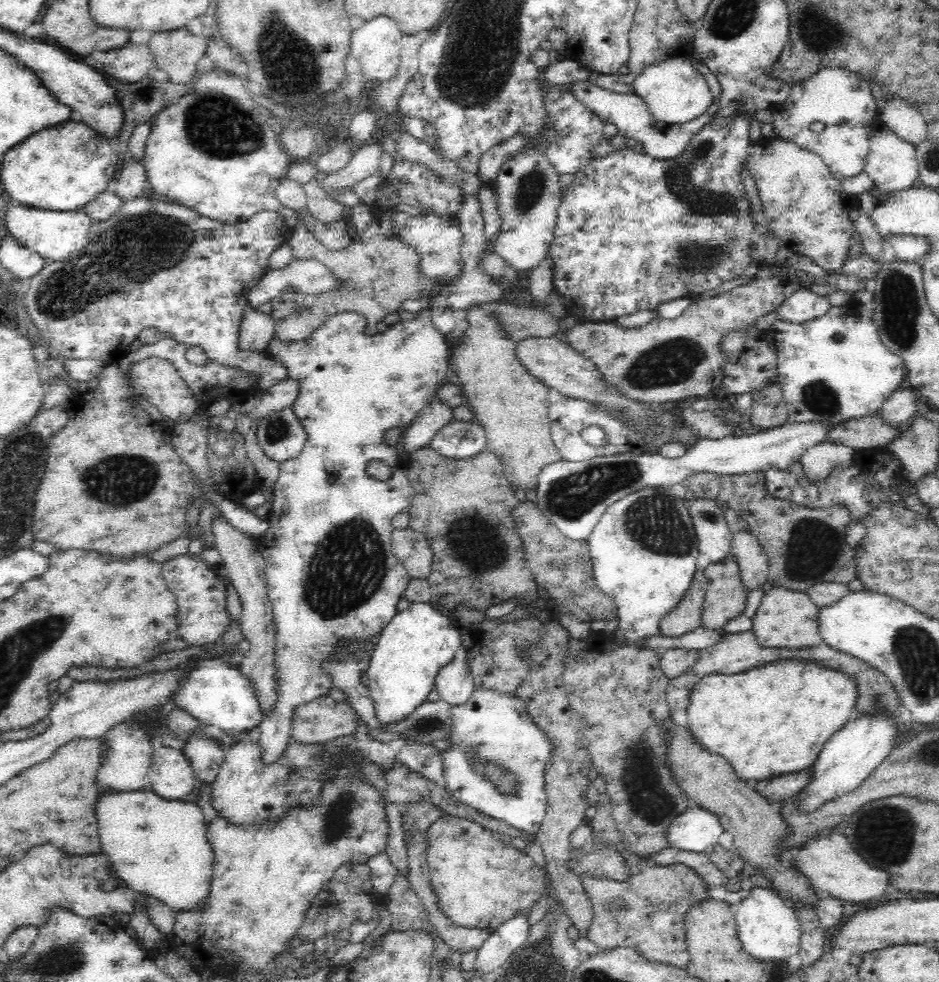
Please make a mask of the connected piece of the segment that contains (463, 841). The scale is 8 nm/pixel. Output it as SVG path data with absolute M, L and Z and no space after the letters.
M444 814L430 828L427 844L428 879L435 903L438 910L456 927L494 930L516 911L530 908L544 892L545 869L536 866L536 862L526 852L514 848L507 837L474 820Z

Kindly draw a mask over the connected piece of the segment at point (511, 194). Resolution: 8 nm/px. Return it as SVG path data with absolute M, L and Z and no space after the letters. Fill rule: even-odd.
M525 149L515 158L502 164L498 176L491 186L497 195L497 206L504 217L504 226L500 234L492 243L491 251L498 255L508 266L517 271L528 271L536 268L546 254L546 249L553 241L553 228L557 217L559 200L563 194L559 183L559 175L546 162L544 153L540 149Z

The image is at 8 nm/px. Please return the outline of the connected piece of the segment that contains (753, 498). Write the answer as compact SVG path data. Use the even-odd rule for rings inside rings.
M762 470L739 475L694 472L686 475L681 484L688 500L711 500L722 512L734 510L738 520L748 522L750 533L767 554L768 582L774 587L804 593L814 582L846 584L854 579L853 548L845 541L846 526L850 524L845 510L804 508L774 497L766 488L765 472Z

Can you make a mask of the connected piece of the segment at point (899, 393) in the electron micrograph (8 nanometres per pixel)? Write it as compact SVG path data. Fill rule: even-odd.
M898 388L881 404L881 415L892 424L912 422L916 416L916 398L911 388Z

